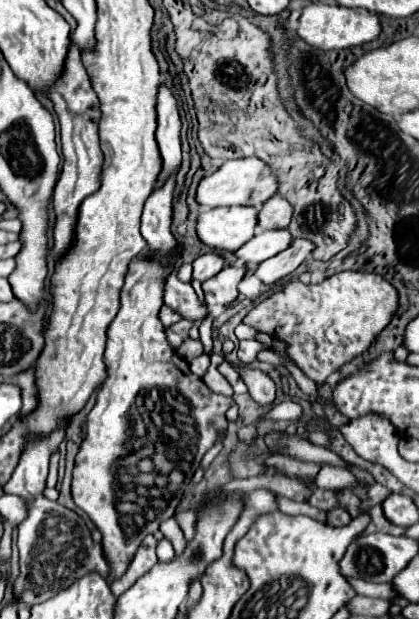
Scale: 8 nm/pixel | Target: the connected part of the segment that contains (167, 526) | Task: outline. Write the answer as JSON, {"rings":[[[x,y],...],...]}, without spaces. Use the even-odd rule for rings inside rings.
{"rings":[[[170,518],[170,520],[162,522],[160,532],[164,534],[164,538],[166,538],[166,540],[170,540],[170,542],[172,542],[175,554],[180,554],[180,552],[184,550],[184,546],[186,546],[186,538],[184,538],[184,532],[180,530],[180,526],[176,524],[176,520],[174,520],[174,518]]]}

